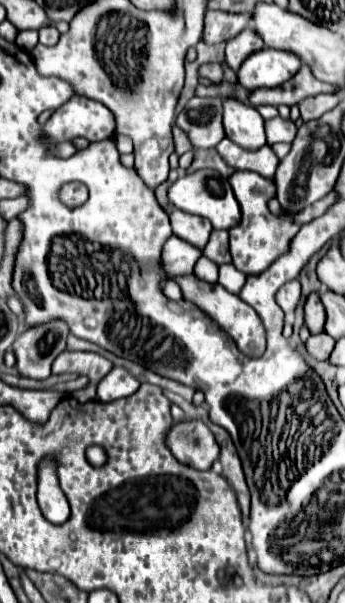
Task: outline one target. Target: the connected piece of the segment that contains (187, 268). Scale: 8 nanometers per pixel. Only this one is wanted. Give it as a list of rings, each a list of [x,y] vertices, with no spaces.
[[[171,236],[165,242],[163,254],[161,254],[165,280],[175,280],[177,276],[193,274],[193,266],[199,258],[201,258],[201,250],[195,250],[195,246],[191,246],[189,242],[183,242],[181,238]]]

